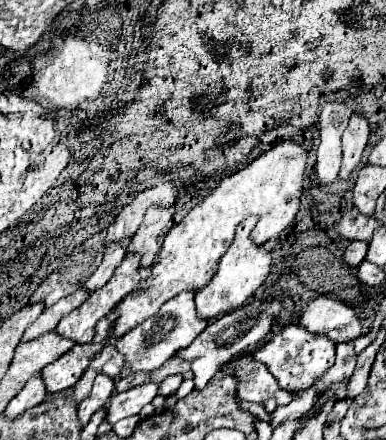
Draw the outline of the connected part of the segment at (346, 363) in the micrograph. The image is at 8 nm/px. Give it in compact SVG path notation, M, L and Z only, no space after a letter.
M346 341L346 343L338 343L336 345L336 363L330 371L324 373L324 377L320 379L320 383L316 381L316 389L322 389L322 391L328 391L334 383L346 379L352 375L354 371L354 365L356 365L356 353L354 353L354 347L352 347L352 341Z

